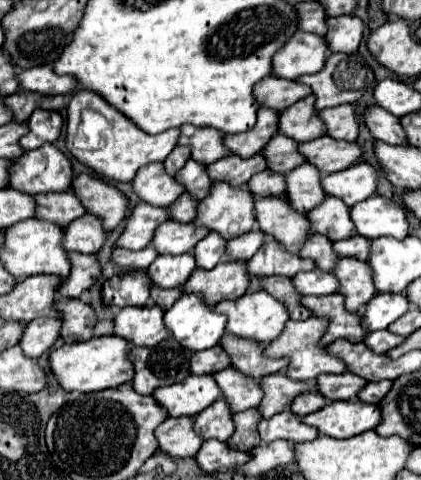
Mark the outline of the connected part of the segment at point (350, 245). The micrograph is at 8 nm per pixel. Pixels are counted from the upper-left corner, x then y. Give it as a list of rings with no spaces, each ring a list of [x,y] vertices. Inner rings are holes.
[[[353,235],[343,241],[335,241],[333,249],[339,257],[357,257],[361,261],[367,261],[371,247],[371,239],[363,239],[363,235]]]

